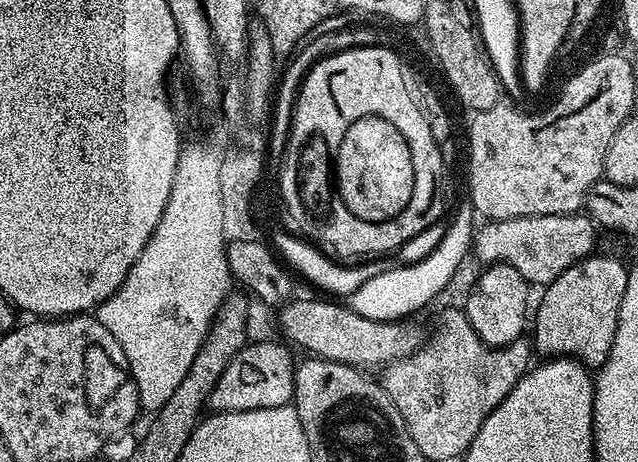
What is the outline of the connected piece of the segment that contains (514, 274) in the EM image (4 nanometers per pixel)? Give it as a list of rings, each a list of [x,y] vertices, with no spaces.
[[[490,264],[483,271],[480,281],[476,284],[476,292],[469,294],[468,301],[462,304],[462,311],[468,315],[470,326],[474,326],[482,342],[486,342],[492,348],[504,348],[525,335],[524,323],[527,320],[529,323],[530,320],[530,285],[528,280],[522,278],[522,274],[509,264]]]

